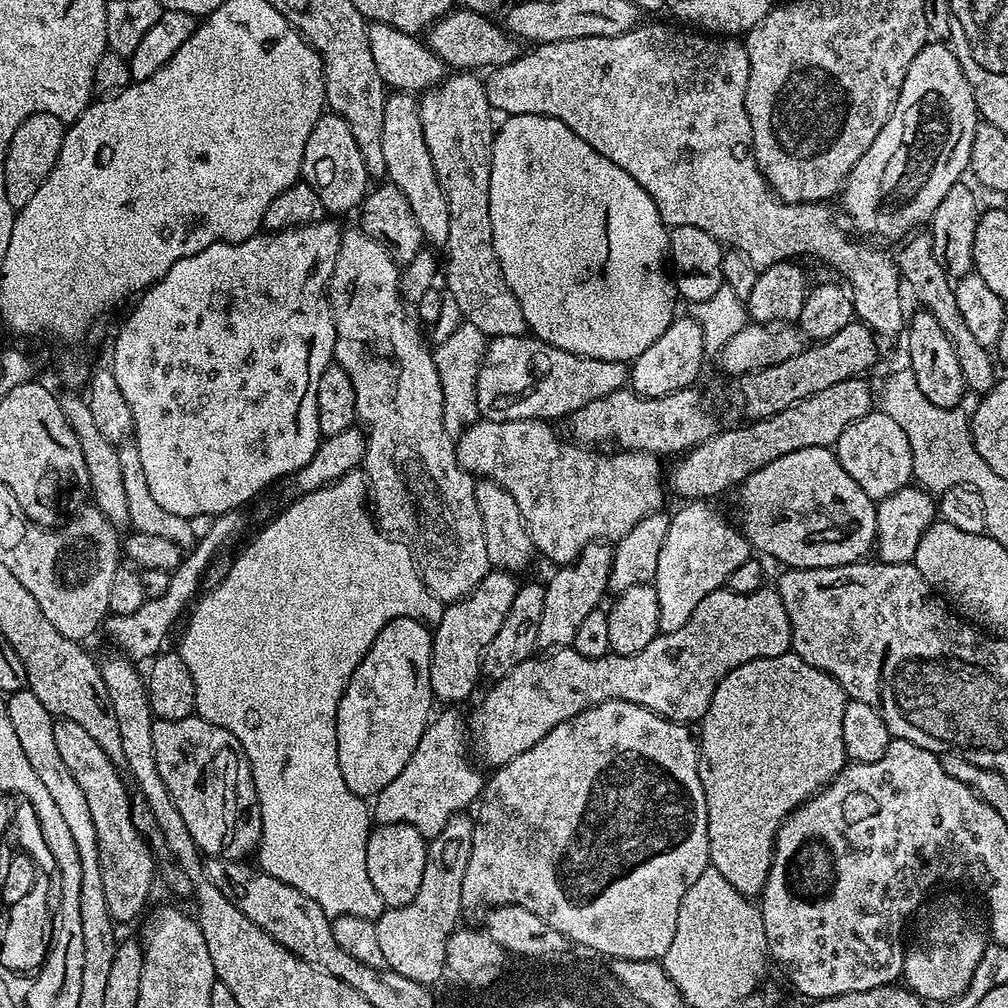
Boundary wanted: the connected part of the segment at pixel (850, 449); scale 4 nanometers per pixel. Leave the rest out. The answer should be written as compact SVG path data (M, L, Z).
M873 410L858 418L836 439L834 451L842 470L866 490L870 499L879 502L898 490L909 487L912 480L912 451L910 442L898 426L884 411Z

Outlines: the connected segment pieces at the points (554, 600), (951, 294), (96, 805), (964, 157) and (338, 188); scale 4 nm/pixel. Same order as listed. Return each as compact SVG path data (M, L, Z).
M597 542L586 546L580 552L580 557L555 569L549 580L544 584L544 601L542 602L542 620L538 622L538 645L541 649L558 649L571 646L574 642L574 634L578 634L578 626L582 626L582 621L592 612L601 607L600 599L604 592L609 591L608 579L610 578L610 566L612 565L612 548L607 543Z
M912 234L903 241L900 253L895 253L894 259L897 268L900 270L900 279L910 291L916 295L916 300L923 311L929 312L938 320L942 330L949 336L952 346L954 346L955 357L958 358L959 369L962 370L965 389L969 393L983 394L989 392L996 385L998 379L998 368L994 363L994 356L989 349L979 345L974 339L974 334L966 327L966 322L962 322L962 314L958 310L958 298L953 281L934 258L934 246L931 235Z
M57 719L54 736L58 745L58 754L62 754L70 774L74 774L78 786L82 786L82 794L86 794L86 802L90 802L90 814L94 818L100 858L104 865L105 885L118 912L120 907L121 914L128 916L131 912L139 910L140 899L152 888L152 876L148 872L143 872L143 868L147 860L153 859L148 841L136 829L132 814L134 800L133 797L128 797L129 785L121 769L106 754L106 750L102 750L102 746L98 746L98 742L90 738L90 734L82 730L82 726L78 726L78 722Z
M944 42L925 44L914 62L910 62L910 70L906 70L906 78L890 118L886 118L882 130L878 130L878 138L870 142L870 150L858 158L854 170L850 170L844 180L838 200L844 203L844 212L852 219L851 227L868 238L904 238L915 233L923 220L924 223L931 221L934 210L938 210L938 202L946 198L950 186L961 183L963 176L960 175L969 171L970 146L974 142L977 116L976 99L966 82L966 74L962 74L956 53Z
M325 114L318 118L302 154L300 175L303 183L311 186L318 198L322 198L325 213L348 212L351 208L353 211L363 204L370 191L368 167L362 158L362 150L358 150L358 142L354 142L350 126L341 116Z

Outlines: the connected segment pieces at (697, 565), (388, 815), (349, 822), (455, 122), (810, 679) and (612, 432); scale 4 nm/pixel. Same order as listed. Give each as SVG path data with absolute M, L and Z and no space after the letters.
M688 502L671 513L666 542L658 550L658 570L654 587L658 594L660 632L673 632L698 610L698 602L727 585L730 574L753 555L754 549L735 523L727 524L724 516L708 502Z
M448 706L443 711L425 728L410 762L402 766L402 774L375 796L374 820L377 825L412 824L421 829L425 837L431 838L441 834L451 819L467 813L467 808L481 799L485 777L480 777L479 770L464 757L470 752L469 725L465 717L463 720L456 713L459 711L455 707Z
M355 470L346 473L340 480L326 485L324 488L314 490L312 493L297 495L296 501L281 514L277 520L266 525L256 537L248 544L248 549L236 556L232 561L232 569L228 576L216 587L213 587L204 598L199 599L191 611L188 629L184 638L178 645L180 657L186 662L190 674L194 678L196 691L195 715L214 726L222 726L242 742L248 755L250 770L256 787L256 797L260 800L260 813L262 814L262 834L258 849L258 867L261 872L278 878L278 882L286 882L286 886L294 886L294 890L302 890L306 898L314 898L318 906L329 918L338 916L361 916L370 921L377 921L385 912L384 899L374 890L374 882L370 882L366 870L366 846L370 835L370 808L361 797L356 796L346 786L346 778L342 778L342 770L338 766L338 738L336 737L336 715L338 702L350 682L356 667L370 650L374 638L382 630L382 626L389 624L394 618L409 616L421 620L424 624L434 626L442 618L446 607L445 601L432 593L424 585L420 577L420 570L416 566L416 559L412 550L404 543L403 539L393 538L385 534L378 527L373 513L366 505L370 500L368 482L364 479L363 471Z
M460 70L440 81L435 88L429 88L419 97L420 117L422 118L422 134L426 134L426 150L430 150L430 162L434 162L434 174L438 174L438 182L442 186L442 194L446 198L446 206L450 210L450 238L446 245L448 251L448 286L446 292L454 296L458 302L463 319L472 323L487 338L498 336L523 336L528 332L528 323L522 314L522 306L518 306L518 298L510 290L506 278L502 274L502 266L494 250L494 230L490 226L490 166L492 165L492 137L494 135L494 109L488 102L488 89L483 79L479 80L477 73L472 70Z
M789 650L783 652L781 656L774 658L758 658L746 662L742 666L738 666L734 670L730 670L730 674L726 674L726 678L722 678L722 682L718 682L718 686L714 690L714 698L710 698L710 706L706 710L704 719L698 724L698 751L700 754L700 781L702 782L702 790L706 794L706 810L708 811L708 859L711 867L718 870L718 874L722 874L722 878L726 878L726 882L730 882L730 886L734 886L734 890L738 890L743 896L749 898L759 897L760 893L764 891L764 883L768 880L768 871L772 865L772 851L776 845L776 831L779 830L780 824L783 820L788 819L788 815L800 804L804 804L810 797L816 795L820 789L825 788L835 776L849 763L848 755L846 754L846 746L842 742L842 714L846 714L846 706L849 699L845 696L842 686L838 686L838 682L830 674L826 674L822 670L818 670L814 666L810 666L810 662L802 662L802 658L796 655L795 652Z
M628 386L619 388L614 394L606 394L606 398L598 398L598 402L589 402L567 417L567 435L585 446L615 446L626 452L653 452L661 458L675 457L706 442L722 428L715 406L697 388L674 390L662 397L640 396Z

